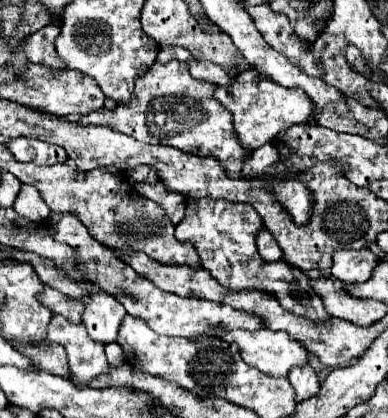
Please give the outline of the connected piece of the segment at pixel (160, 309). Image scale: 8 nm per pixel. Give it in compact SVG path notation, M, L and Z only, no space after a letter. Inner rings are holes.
M63 214L61 220L57 220L57 224L49 224L49 220L47 220L45 228L49 228L49 234L57 242L65 242L71 248L75 248L77 268L81 268L81 274L85 276L85 280L89 280L91 284L97 284L107 294L115 296L125 306L129 316L145 320L149 324L149 328L153 328L153 332L157 332L157 334L189 338L189 336L215 336L211 332L213 328L219 328L219 330L235 330L235 328L261 330L263 328L263 320L257 314L241 312L227 304L215 304L215 302L199 300L199 298L181 298L177 294L159 290L151 280L137 276L137 272L129 264L121 262L119 256L113 256L113 252L109 248L105 248L97 240L93 240L89 236L87 228L73 214Z

